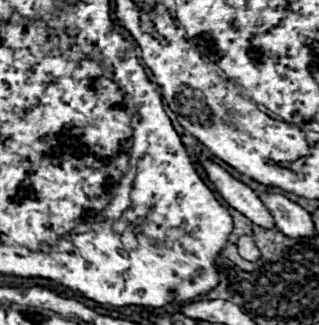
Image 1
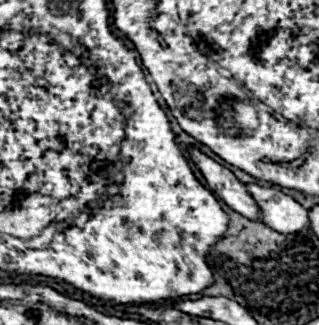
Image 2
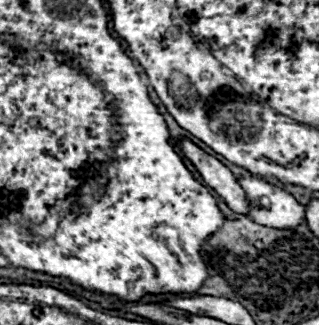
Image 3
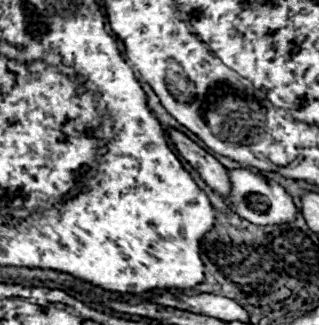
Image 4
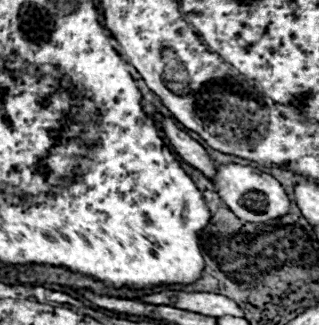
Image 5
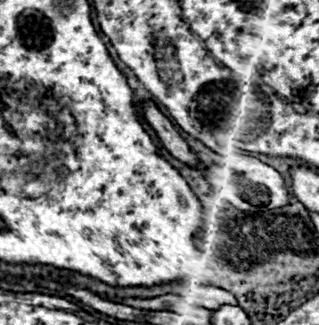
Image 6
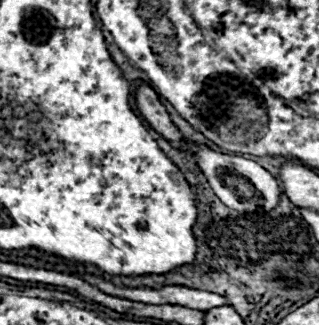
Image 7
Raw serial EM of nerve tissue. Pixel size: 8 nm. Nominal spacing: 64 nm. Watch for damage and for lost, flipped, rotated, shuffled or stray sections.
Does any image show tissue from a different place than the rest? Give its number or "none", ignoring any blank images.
none

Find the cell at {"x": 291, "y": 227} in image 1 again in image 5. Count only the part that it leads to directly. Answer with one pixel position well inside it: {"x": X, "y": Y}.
{"x": 234, "y": 182}

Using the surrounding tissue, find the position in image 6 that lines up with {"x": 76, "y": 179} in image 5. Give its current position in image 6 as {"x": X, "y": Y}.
{"x": 74, "y": 184}

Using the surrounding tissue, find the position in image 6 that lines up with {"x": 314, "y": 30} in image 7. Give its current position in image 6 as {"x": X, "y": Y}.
{"x": 316, "y": 25}

